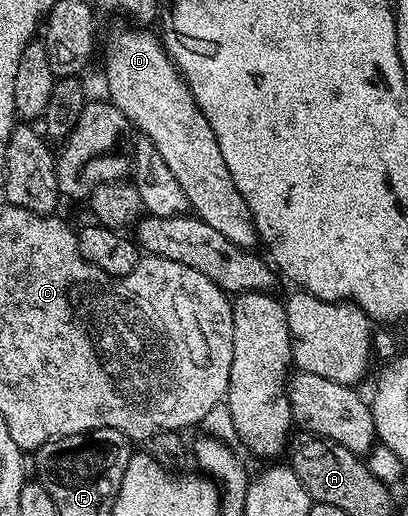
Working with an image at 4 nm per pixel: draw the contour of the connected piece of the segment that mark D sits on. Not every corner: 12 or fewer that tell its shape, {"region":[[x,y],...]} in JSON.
{"region":[[160,35],[113,40],[106,97],[156,146],[194,217],[259,233]]}

